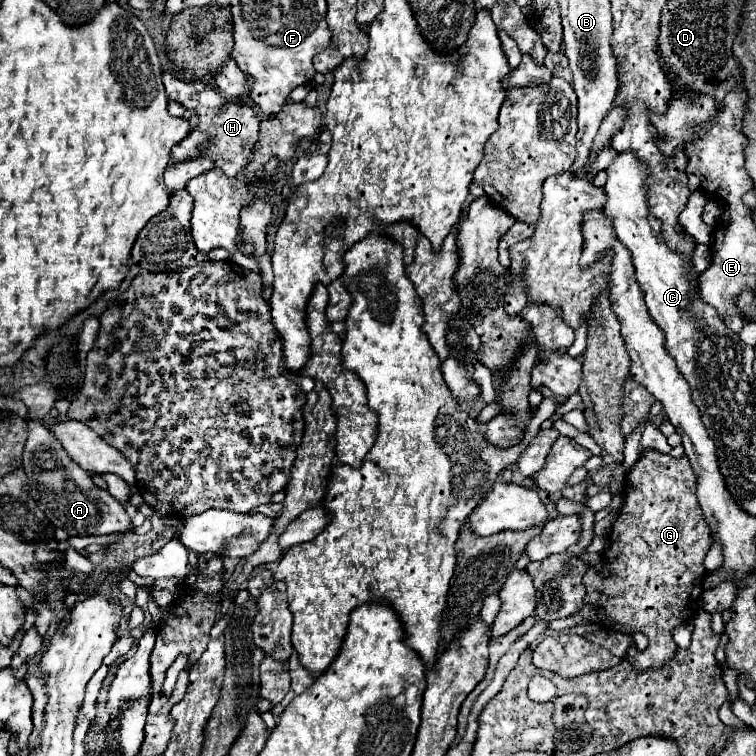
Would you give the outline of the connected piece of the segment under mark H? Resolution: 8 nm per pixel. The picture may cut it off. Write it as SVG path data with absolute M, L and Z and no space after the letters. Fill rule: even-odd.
M165 72L163 84L169 98L177 100L181 106L193 110L199 116L199 126L171 150L171 164L209 154L217 162L217 168L227 172L227 176L239 176L245 164L253 158L253 146L259 138L261 120L259 112L255 112L255 106L247 102L229 102L213 86L205 82L183 82L173 72ZM207 140L211 140L211 148L207 148L207 152L199 152L199 144L207 144Z

